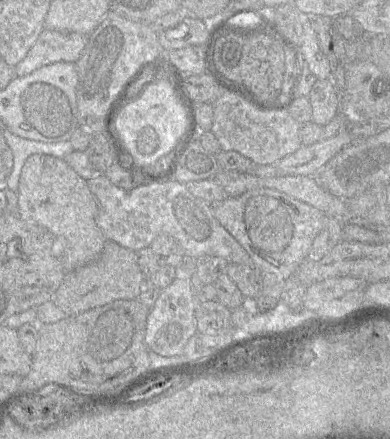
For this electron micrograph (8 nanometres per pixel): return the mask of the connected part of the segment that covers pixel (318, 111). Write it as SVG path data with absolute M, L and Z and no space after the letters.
M317 79L309 93L312 121L320 126L328 124L339 112L338 90L332 79Z

